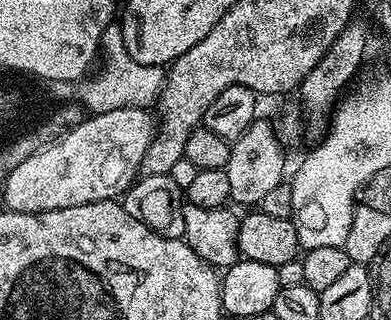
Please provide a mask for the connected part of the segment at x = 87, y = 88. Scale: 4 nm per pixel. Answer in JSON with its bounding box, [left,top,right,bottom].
[79,23,164,113]

